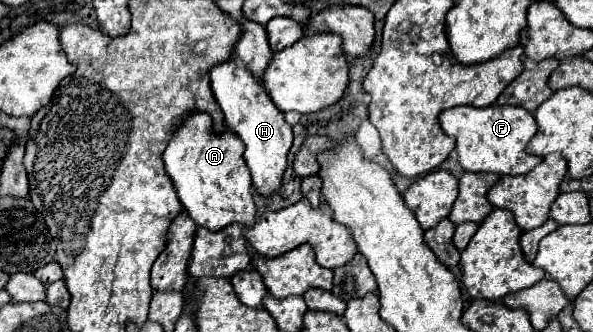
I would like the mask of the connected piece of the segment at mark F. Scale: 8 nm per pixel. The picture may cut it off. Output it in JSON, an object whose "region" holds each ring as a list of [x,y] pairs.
{"region":[[[490,105],[490,107],[452,107],[440,113],[440,125],[442,131],[448,137],[456,139],[456,151],[458,151],[458,163],[464,167],[464,171],[486,171],[486,173],[498,173],[498,175],[524,175],[532,171],[536,165],[540,165],[542,157],[538,155],[528,155],[524,151],[526,143],[534,137],[536,133],[536,121],[534,115],[528,113],[522,107],[512,107],[512,105]]]}

